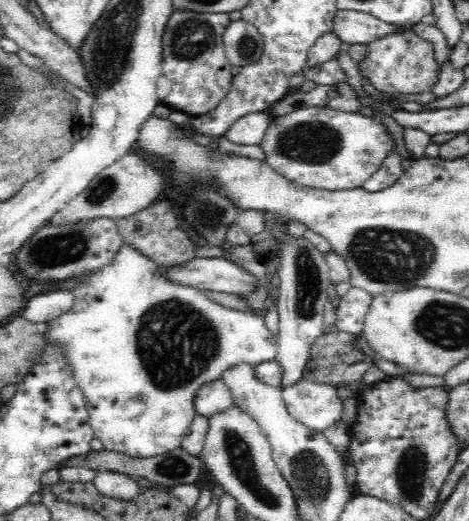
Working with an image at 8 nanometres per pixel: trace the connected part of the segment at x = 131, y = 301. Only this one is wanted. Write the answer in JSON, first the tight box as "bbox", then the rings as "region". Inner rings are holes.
{"bbox":[44,242,277,458],"region":[[[127,242],[120,247],[120,250],[114,257],[116,259],[113,265],[100,268],[89,283],[81,284],[78,288],[72,289],[75,296],[74,306],[62,316],[52,319],[44,324],[46,330],[46,341],[52,341],[56,345],[61,345],[66,352],[66,358],[73,366],[74,376],[78,382],[78,386],[83,390],[86,399],[87,412],[89,412],[90,424],[94,429],[97,439],[102,441],[104,449],[114,451],[115,453],[124,453],[126,456],[134,458],[147,458],[167,453],[172,449],[179,448],[181,439],[187,435],[193,418],[196,417],[195,398],[198,391],[212,381],[222,379],[222,375],[237,364],[255,365],[266,361],[273,361],[277,353],[277,335],[267,330],[263,316],[257,316],[253,313],[239,311],[237,309],[229,309],[221,304],[215,303],[205,294],[195,288],[170,283],[162,277],[160,269],[151,260],[143,257],[141,253],[129,247]]]}

